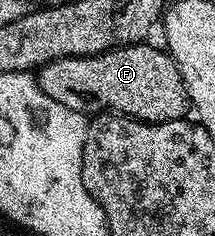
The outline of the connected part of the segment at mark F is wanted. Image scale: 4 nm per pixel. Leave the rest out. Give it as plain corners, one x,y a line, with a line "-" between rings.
151,43
124,45
110,49
108,53
98,53
92,57
62,57
53,63
43,65
37,71
41,91
57,103
84,115
115,114
133,117
137,121
177,121
188,116
189,102
187,88
181,79
181,71
171,54
162,48
154,49

